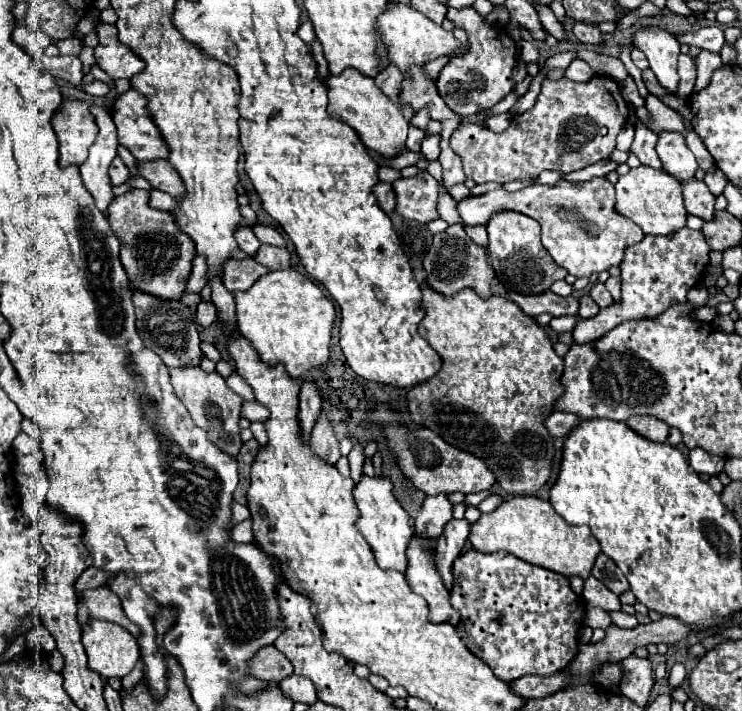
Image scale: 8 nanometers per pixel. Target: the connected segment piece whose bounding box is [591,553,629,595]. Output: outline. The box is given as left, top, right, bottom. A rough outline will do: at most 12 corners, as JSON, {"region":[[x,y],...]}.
{"region":[[603,553],[591,573],[617,595],[629,589],[621,569]]}

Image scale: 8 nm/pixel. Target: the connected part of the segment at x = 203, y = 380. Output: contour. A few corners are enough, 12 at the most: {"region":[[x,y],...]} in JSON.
{"region":[[171,367],[177,399],[237,455],[243,399],[217,371]]}

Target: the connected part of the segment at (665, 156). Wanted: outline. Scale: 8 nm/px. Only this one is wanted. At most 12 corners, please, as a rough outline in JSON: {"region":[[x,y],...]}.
{"region":[[677,131],[659,133],[663,169],[679,181],[693,179],[697,161]]}

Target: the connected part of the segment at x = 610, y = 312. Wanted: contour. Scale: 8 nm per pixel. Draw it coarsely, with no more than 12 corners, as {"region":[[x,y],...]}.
{"region":[[701,231],[625,249],[621,301],[573,329],[575,343],[653,319],[703,279]]}

